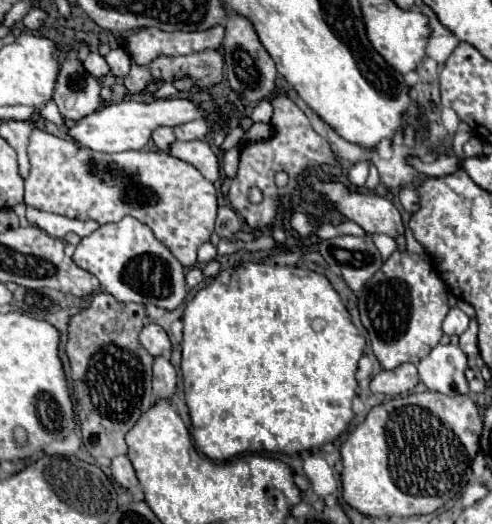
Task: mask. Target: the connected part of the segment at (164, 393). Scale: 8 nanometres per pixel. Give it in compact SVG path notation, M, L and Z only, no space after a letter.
M155 357L153 361L153 393L157 399L169 399L175 393L177 373L167 357Z

